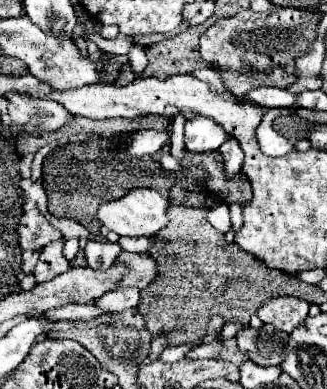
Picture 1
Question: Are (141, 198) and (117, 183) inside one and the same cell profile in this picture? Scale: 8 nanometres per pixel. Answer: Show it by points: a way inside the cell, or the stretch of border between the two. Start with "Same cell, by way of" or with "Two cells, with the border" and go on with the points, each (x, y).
Two cells, with the border (102, 227), (97, 218), (99, 206), (108, 201), (112, 202), (113, 200), (123, 198), (131, 190), (150, 188), (157, 190), (159, 194), (170, 199)

